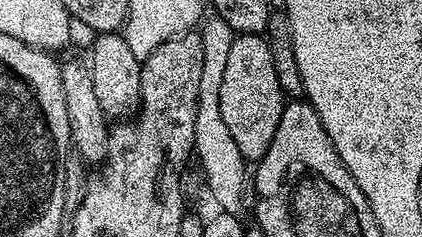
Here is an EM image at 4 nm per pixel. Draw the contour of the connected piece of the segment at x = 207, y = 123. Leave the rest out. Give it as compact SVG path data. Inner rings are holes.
M208 17L199 28L202 37L202 81L198 81L198 113L194 121L196 145L195 158L200 158L200 167L204 170L204 183L225 215L240 215L244 207L244 167L246 161L238 153L238 144L230 133L230 125L222 121L222 108L218 102L218 93L222 90L222 77L226 70L226 61L230 54L230 45L234 45L237 32L226 25L219 17Z

